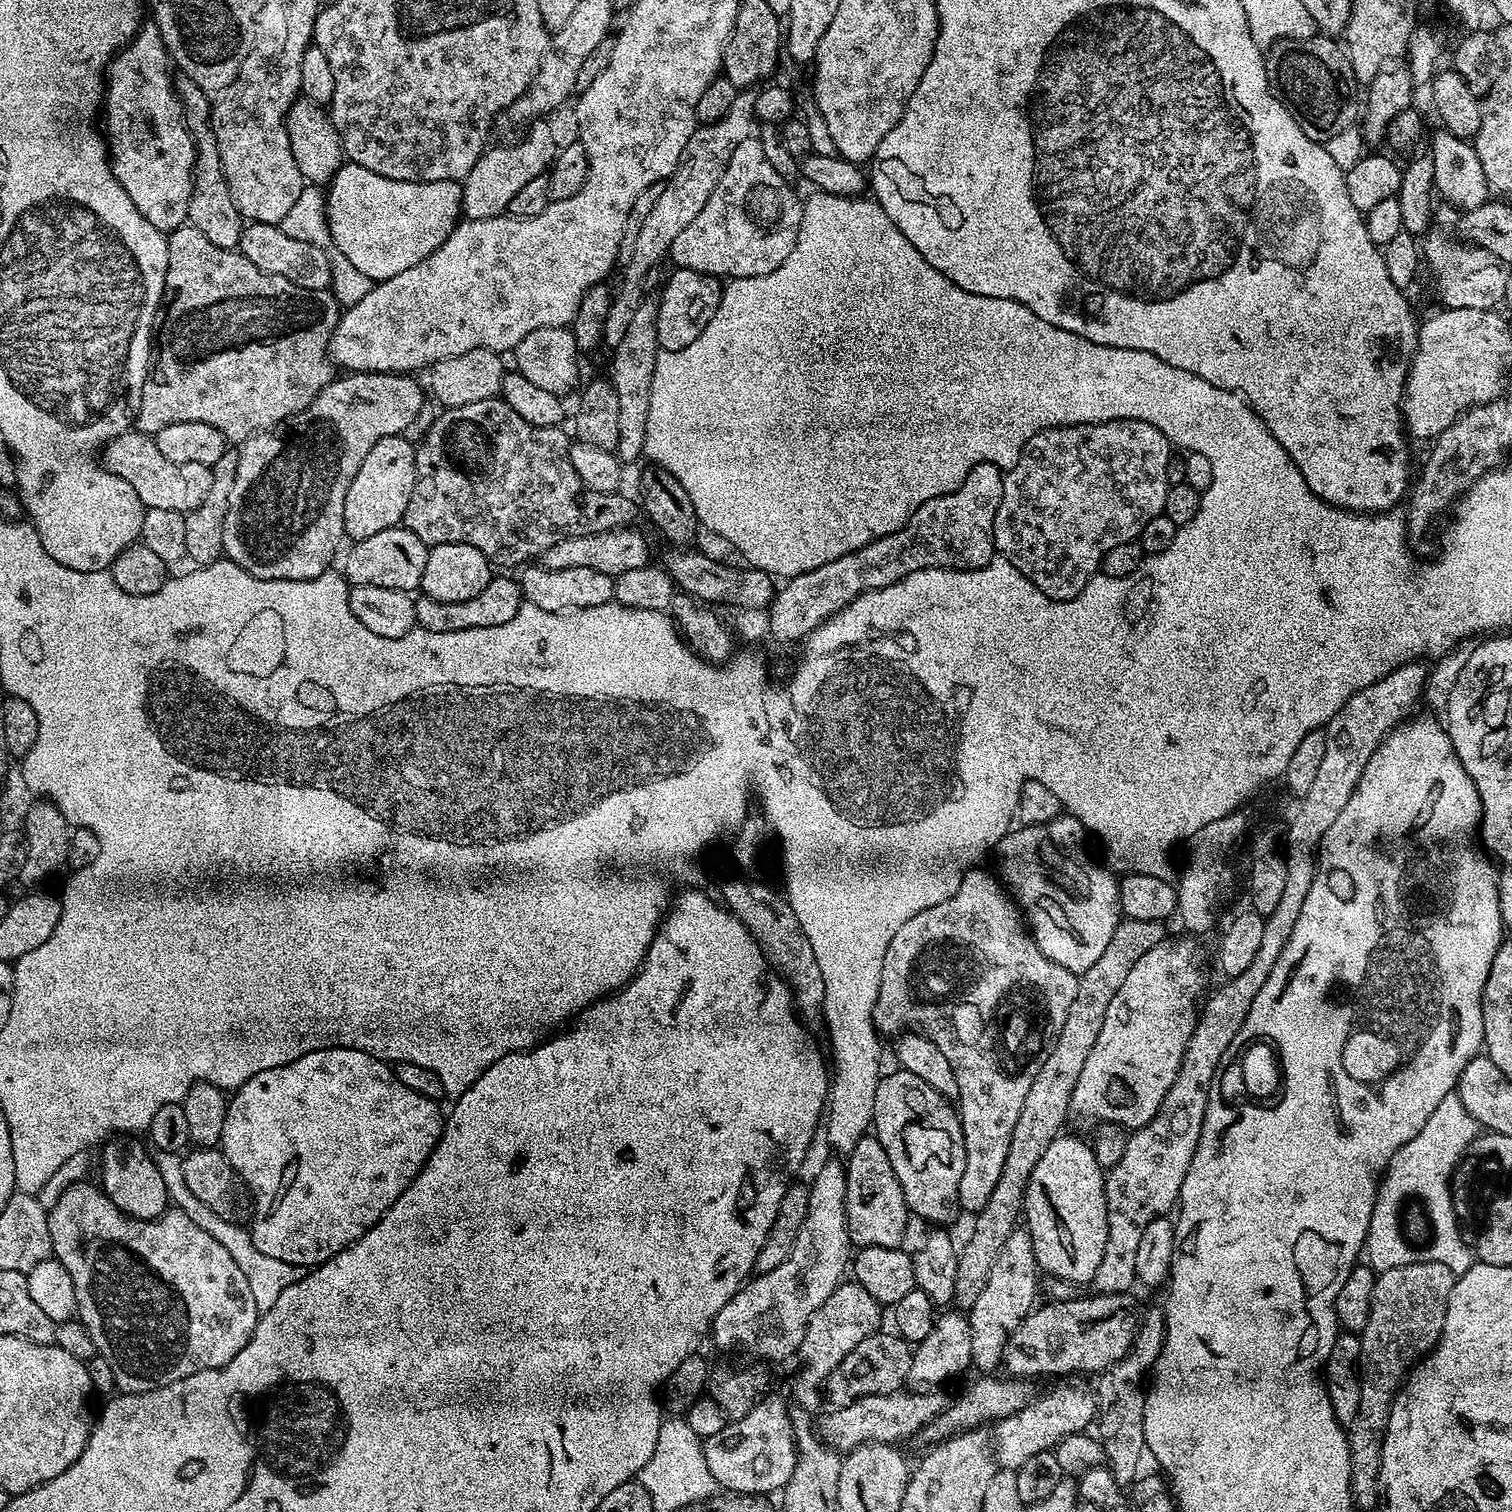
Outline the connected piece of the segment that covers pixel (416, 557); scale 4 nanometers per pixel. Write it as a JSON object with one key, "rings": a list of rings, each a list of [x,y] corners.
{"rings":[[[397,526],[382,530],[371,538],[355,541],[344,560],[343,575],[349,585],[386,586],[386,590],[402,590],[415,593],[422,582],[422,570],[426,570],[429,545],[418,538],[409,528]]]}

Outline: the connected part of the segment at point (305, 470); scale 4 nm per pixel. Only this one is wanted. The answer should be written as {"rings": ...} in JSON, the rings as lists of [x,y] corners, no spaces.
{"rings":[[[348,372],[344,377],[333,378],[298,414],[286,418],[281,424],[275,424],[269,432],[260,432],[249,440],[243,441],[239,449],[238,474],[234,474],[234,490],[230,490],[226,522],[222,526],[222,542],[224,543],[224,556],[235,562],[242,570],[246,570],[254,578],[263,580],[309,580],[318,578],[318,574],[329,571],[333,567],[332,559],[340,548],[340,543],[345,543],[344,523],[342,522],[342,506],[346,506],[346,490],[350,490],[350,482],[354,482],[354,474],[358,474],[358,466],[362,466],[362,458],[370,454],[374,442],[387,436],[404,434],[408,425],[416,420],[422,411],[420,405],[420,384],[408,374],[399,372]]]}

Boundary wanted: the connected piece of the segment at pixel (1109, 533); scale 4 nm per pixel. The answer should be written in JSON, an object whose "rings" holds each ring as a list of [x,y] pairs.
{"rings":[[[1107,420],[1101,424],[1068,424],[1065,428],[1044,428],[1034,434],[1030,442],[1026,442],[1015,466],[1004,472],[1002,502],[998,502],[998,514],[994,514],[996,552],[1005,556],[1027,580],[1034,582],[1034,586],[1050,599],[1074,598],[1084,589],[1090,577],[1100,572],[1100,563],[1107,552],[1114,550],[1114,546],[1122,546],[1122,542],[1136,540],[1146,524],[1163,513],[1170,487],[1169,465],[1173,459],[1171,451],[1173,452],[1173,449],[1164,437],[1164,432],[1145,420]]]}

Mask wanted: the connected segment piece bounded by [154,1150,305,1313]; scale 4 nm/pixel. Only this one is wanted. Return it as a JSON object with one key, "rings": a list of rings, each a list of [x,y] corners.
{"rings":[[[155,1150],[154,1159],[158,1166],[158,1174],[162,1174],[162,1182],[166,1185],[169,1201],[179,1208],[182,1214],[186,1214],[186,1218],[190,1218],[190,1222],[194,1222],[194,1226],[206,1230],[206,1234],[210,1234],[210,1238],[216,1239],[230,1254],[230,1258],[234,1258],[234,1262],[238,1262],[242,1274],[246,1274],[246,1282],[250,1285],[250,1295],[254,1297],[254,1306],[259,1312],[270,1310],[270,1306],[274,1306],[274,1302],[278,1302],[278,1297],[282,1294],[282,1290],[286,1290],[286,1286],[290,1286],[304,1277],[305,1269],[297,1268],[290,1262],[278,1262],[278,1258],[266,1258],[266,1254],[262,1254],[262,1250],[258,1250],[258,1246],[254,1246],[251,1231],[247,1227],[234,1222],[226,1222],[226,1218],[218,1218],[218,1214],[214,1214],[214,1210],[210,1210],[210,1206],[205,1206],[203,1202],[198,1202],[198,1198],[194,1198],[190,1186],[186,1186],[186,1174],[181,1153]]]}

